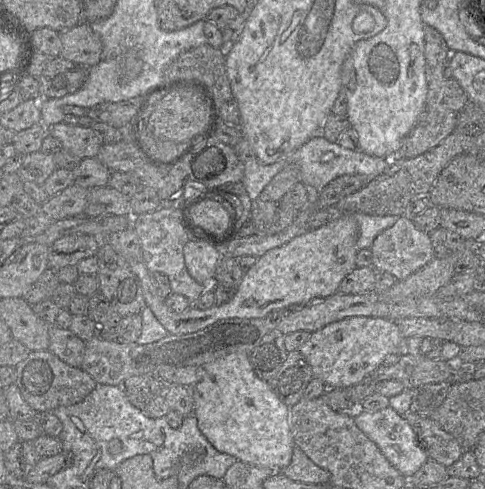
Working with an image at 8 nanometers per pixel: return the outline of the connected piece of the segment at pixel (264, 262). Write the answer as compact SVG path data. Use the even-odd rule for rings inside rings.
M343 213L328 224L307 231L257 258L256 263L244 274L230 301L206 310L189 307L180 313L172 311L165 299L159 296L152 274L141 260L127 261L141 284L146 306L169 334L182 335L202 330L219 320L263 318L275 311L300 307L336 294L342 280L357 268L358 237L357 221L351 213Z

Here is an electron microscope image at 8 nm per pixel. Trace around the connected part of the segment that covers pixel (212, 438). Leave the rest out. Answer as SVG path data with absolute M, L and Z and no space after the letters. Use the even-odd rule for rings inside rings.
M232 353L201 366L201 379L189 387L194 401L193 415L198 428L213 447L248 465L280 472L292 459L295 443L290 430L290 408L283 403L269 382L259 378L250 363L249 354Z

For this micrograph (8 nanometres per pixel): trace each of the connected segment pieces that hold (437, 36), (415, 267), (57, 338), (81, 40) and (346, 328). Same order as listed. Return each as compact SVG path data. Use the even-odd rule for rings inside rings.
M425 26L424 31L425 74L428 86L426 104L423 114L411 132L403 140L398 156L417 157L438 146L456 130L457 118L462 108L469 102L462 87L453 78L444 76L444 65L448 62L451 51L442 35L434 28Z
M406 214L400 216L392 227L382 231L373 241L370 250L372 267L377 272L392 274L397 281L407 279L436 257L430 234L419 230L412 218Z
M50 325L49 350L66 364L81 368L86 341L80 339L70 329Z
M82 22L60 33L62 49L60 57L86 67L100 62L103 44L90 24Z
M349 317L328 324L313 332L298 349L310 365L314 378L323 381L328 388L350 388L362 383L365 377L383 364L389 354L405 353L406 338L402 335L396 321L381 317Z

